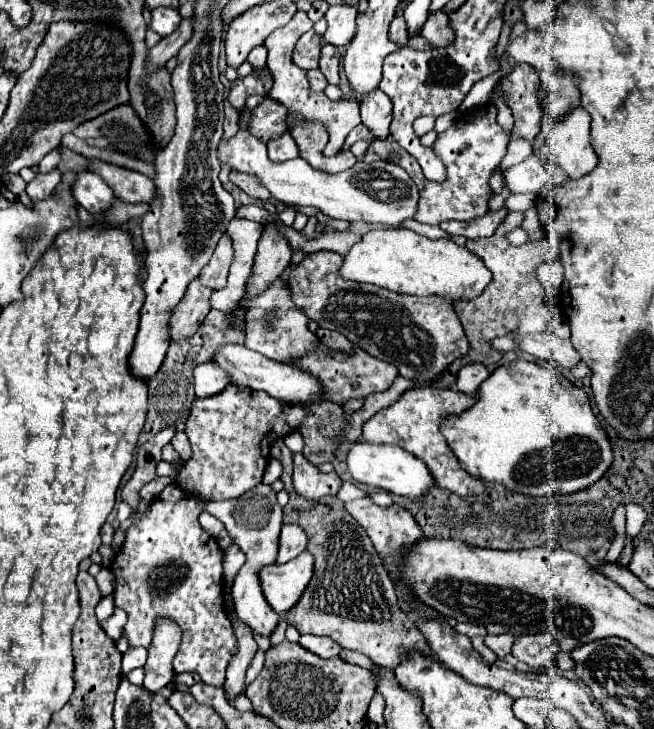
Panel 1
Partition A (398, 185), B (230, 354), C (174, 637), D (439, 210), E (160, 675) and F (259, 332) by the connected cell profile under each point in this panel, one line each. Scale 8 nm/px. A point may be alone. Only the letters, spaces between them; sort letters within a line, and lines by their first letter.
A
B
C E
D
F

